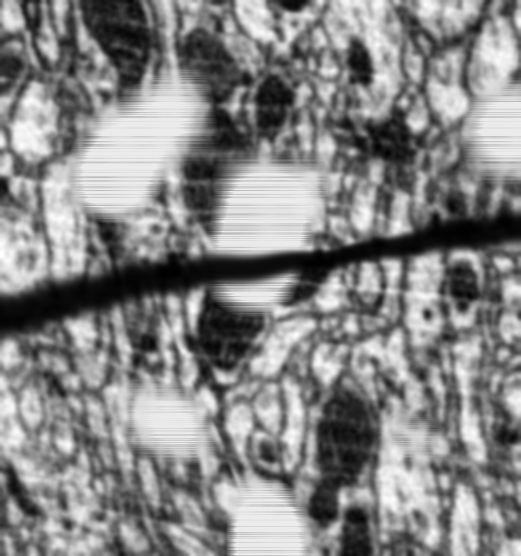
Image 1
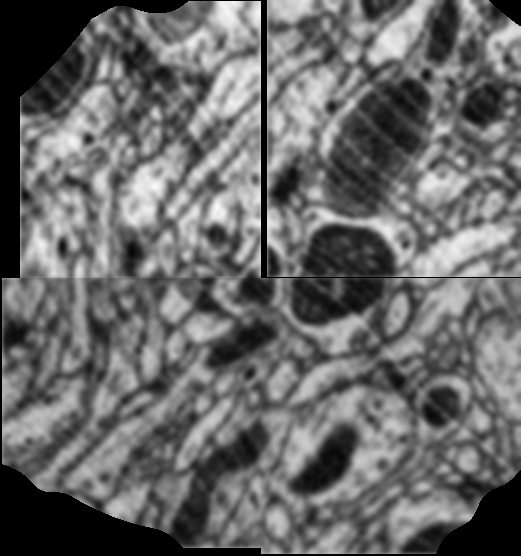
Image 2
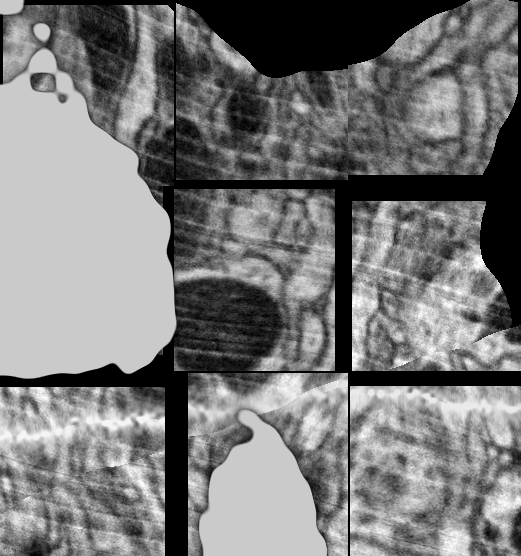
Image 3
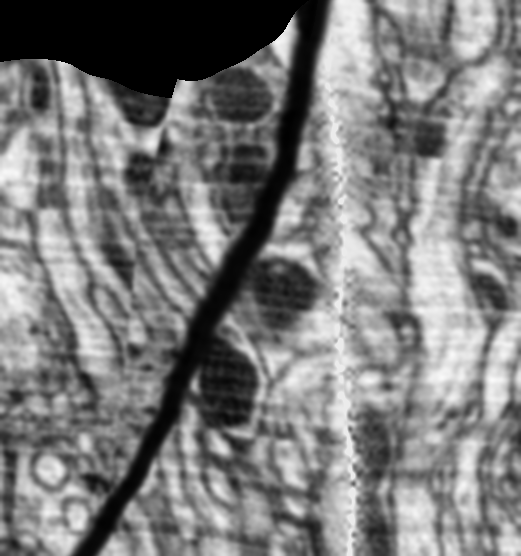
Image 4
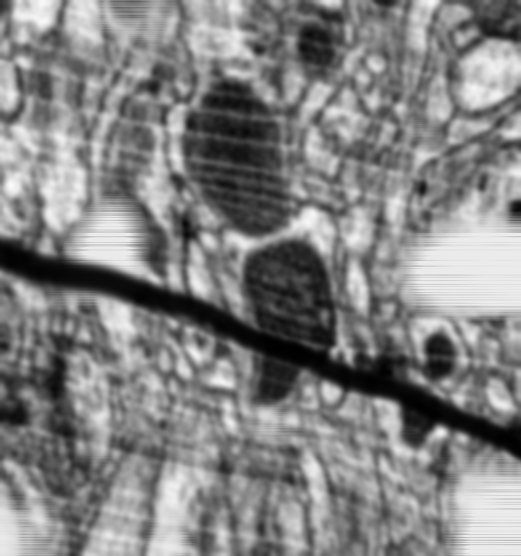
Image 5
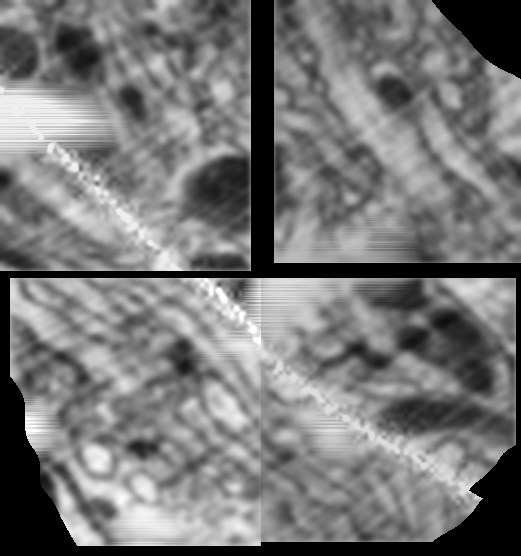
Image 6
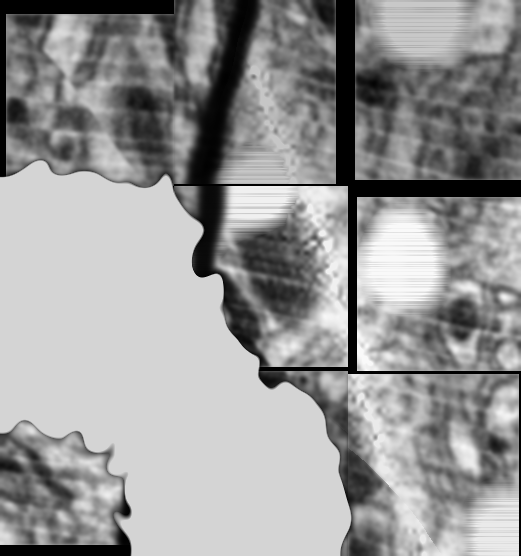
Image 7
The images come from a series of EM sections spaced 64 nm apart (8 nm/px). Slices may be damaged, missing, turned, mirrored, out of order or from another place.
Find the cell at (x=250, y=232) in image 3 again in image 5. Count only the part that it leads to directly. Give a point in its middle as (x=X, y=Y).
(x=321, y=155)

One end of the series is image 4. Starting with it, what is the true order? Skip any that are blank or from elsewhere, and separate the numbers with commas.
4, 6, 1, 7, 3, 2, 5

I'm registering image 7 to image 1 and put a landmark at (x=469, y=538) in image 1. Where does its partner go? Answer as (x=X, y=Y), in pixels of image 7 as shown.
(x=460, y=539)

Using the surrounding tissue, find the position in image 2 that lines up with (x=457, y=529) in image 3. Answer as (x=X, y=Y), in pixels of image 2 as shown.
(x=351, y=523)

